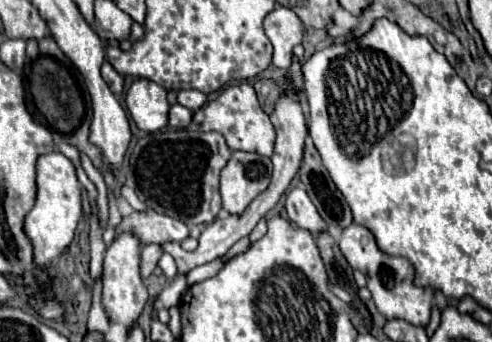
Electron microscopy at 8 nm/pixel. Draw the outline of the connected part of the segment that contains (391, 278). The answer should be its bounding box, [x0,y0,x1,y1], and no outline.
[339,224,433,326]

